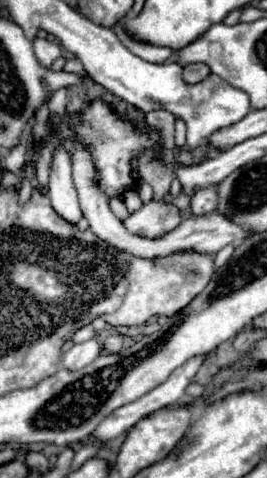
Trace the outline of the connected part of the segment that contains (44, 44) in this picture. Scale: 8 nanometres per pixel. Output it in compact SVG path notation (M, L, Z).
M35 37L33 39L33 47L35 47L35 55L37 55L39 63L45 65L45 67L51 67L51 63L61 57L61 47L55 41L47 41L47 39Z

